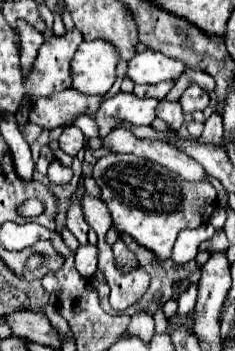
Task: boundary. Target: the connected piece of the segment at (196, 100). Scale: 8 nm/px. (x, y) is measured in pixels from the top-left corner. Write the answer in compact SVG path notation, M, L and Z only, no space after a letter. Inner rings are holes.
M190 85L190 87L182 93L182 97L180 97L180 105L182 105L182 109L184 109L186 113L204 111L204 109L208 107L208 103L210 103L208 93L206 93L204 89L196 87L196 85Z

